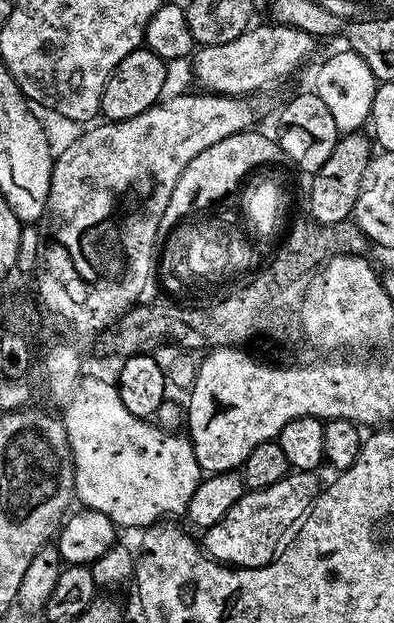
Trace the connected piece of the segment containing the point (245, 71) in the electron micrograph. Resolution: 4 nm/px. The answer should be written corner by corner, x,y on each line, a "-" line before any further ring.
253,24
238,39
230,43
202,45
195,50
191,58
192,73
204,84
209,93
218,93
225,97
253,95
259,89
280,81
300,69
308,61
308,56
316,49
317,38
306,31
298,31
289,25

